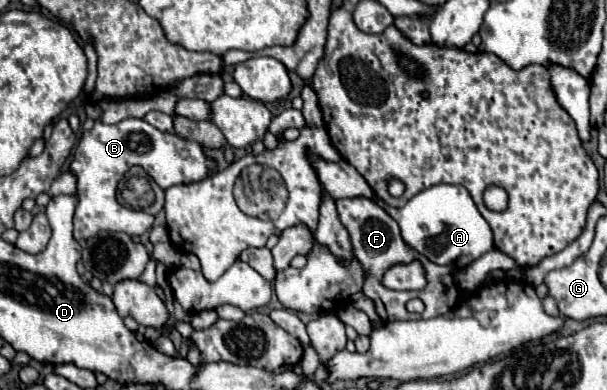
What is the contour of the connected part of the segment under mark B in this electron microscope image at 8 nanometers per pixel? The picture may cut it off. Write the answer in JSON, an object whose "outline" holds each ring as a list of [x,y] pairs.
{"outline":[[[125,118],[115,126],[95,122],[89,132],[83,132],[77,150],[73,154],[73,162],[69,172],[77,176],[77,194],[79,204],[75,210],[75,240],[87,240],[99,230],[119,230],[131,236],[143,234],[153,226],[153,216],[135,210],[123,210],[119,214],[117,202],[118,184],[131,166],[141,166],[163,190],[175,184],[191,184],[199,182],[213,170],[213,162],[203,154],[203,148],[193,142],[179,138],[175,134],[163,134],[153,128],[149,122],[139,118]]]}

